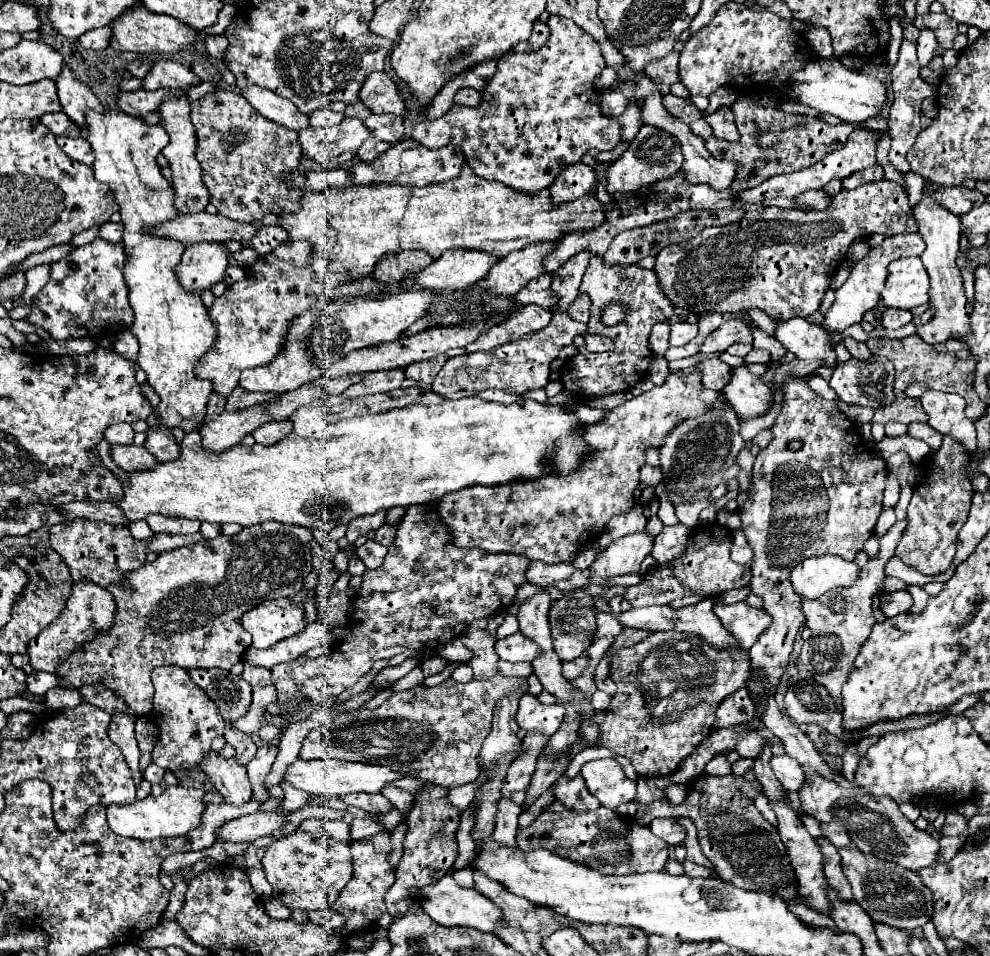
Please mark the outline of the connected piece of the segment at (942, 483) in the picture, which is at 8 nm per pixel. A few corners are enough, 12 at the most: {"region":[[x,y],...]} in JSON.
{"region":[[943,436],[907,508],[901,560],[949,568],[967,522],[971,454]]}

